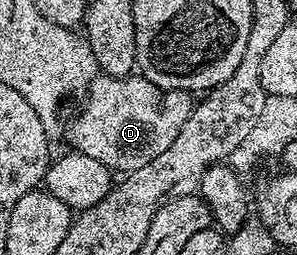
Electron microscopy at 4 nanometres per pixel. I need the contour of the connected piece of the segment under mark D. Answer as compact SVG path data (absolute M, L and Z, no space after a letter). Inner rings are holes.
M100 75L87 86L87 98L79 109L79 114L71 121L67 129L67 137L71 140L70 148L81 155L89 155L89 159L97 159L106 169L118 171L126 175L137 171L137 167L145 167L145 163L153 163L161 151L167 150L169 143L177 139L181 127L185 127L185 119L189 119L193 108L192 94L186 89L162 89L149 83L141 75L130 77L108 77Z

